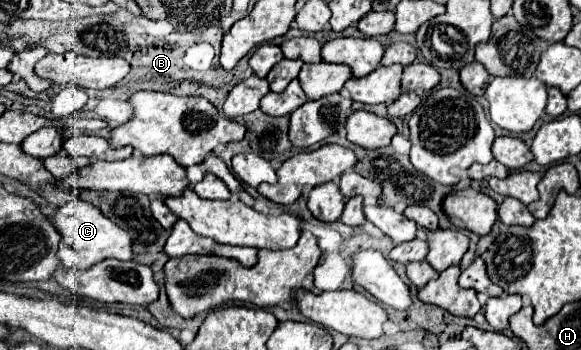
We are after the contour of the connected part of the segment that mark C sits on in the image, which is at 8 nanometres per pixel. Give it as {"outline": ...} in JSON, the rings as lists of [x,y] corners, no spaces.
{"outline":[[[74,199],[74,201],[66,203],[64,207],[58,209],[58,213],[50,221],[62,233],[58,257],[64,261],[66,269],[86,271],[86,269],[90,269],[92,265],[96,265],[96,263],[100,263],[104,259],[116,258],[120,259],[120,261],[134,259],[132,237],[128,235],[128,231],[114,225],[108,217],[104,217],[94,205],[90,205],[86,201]]]}

